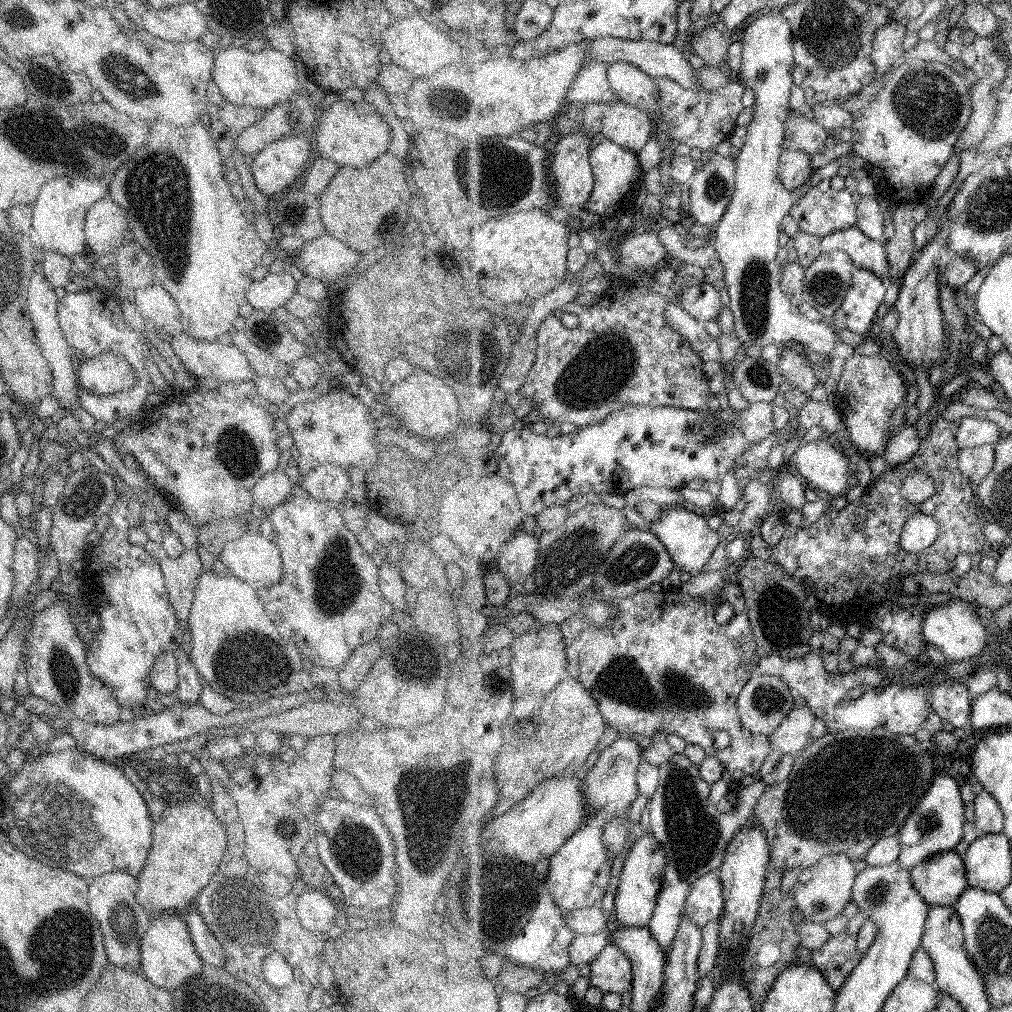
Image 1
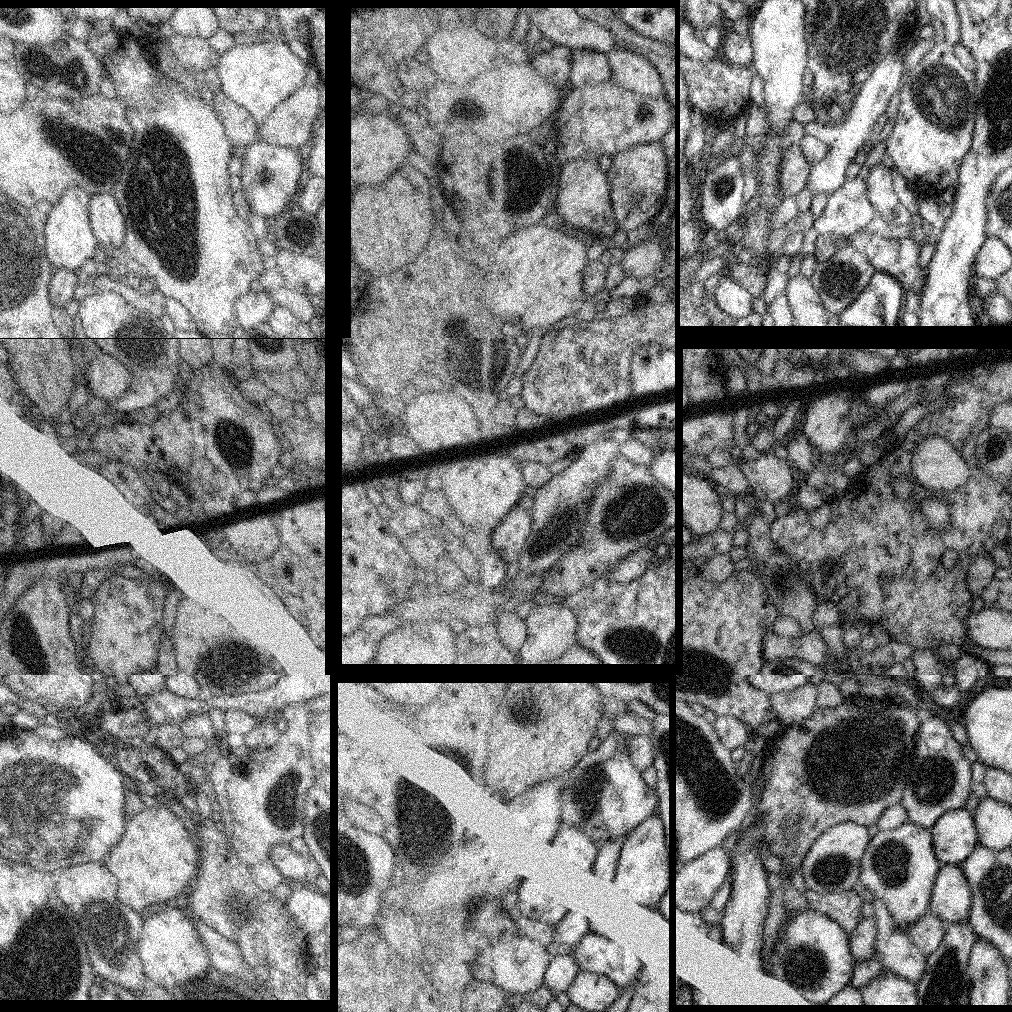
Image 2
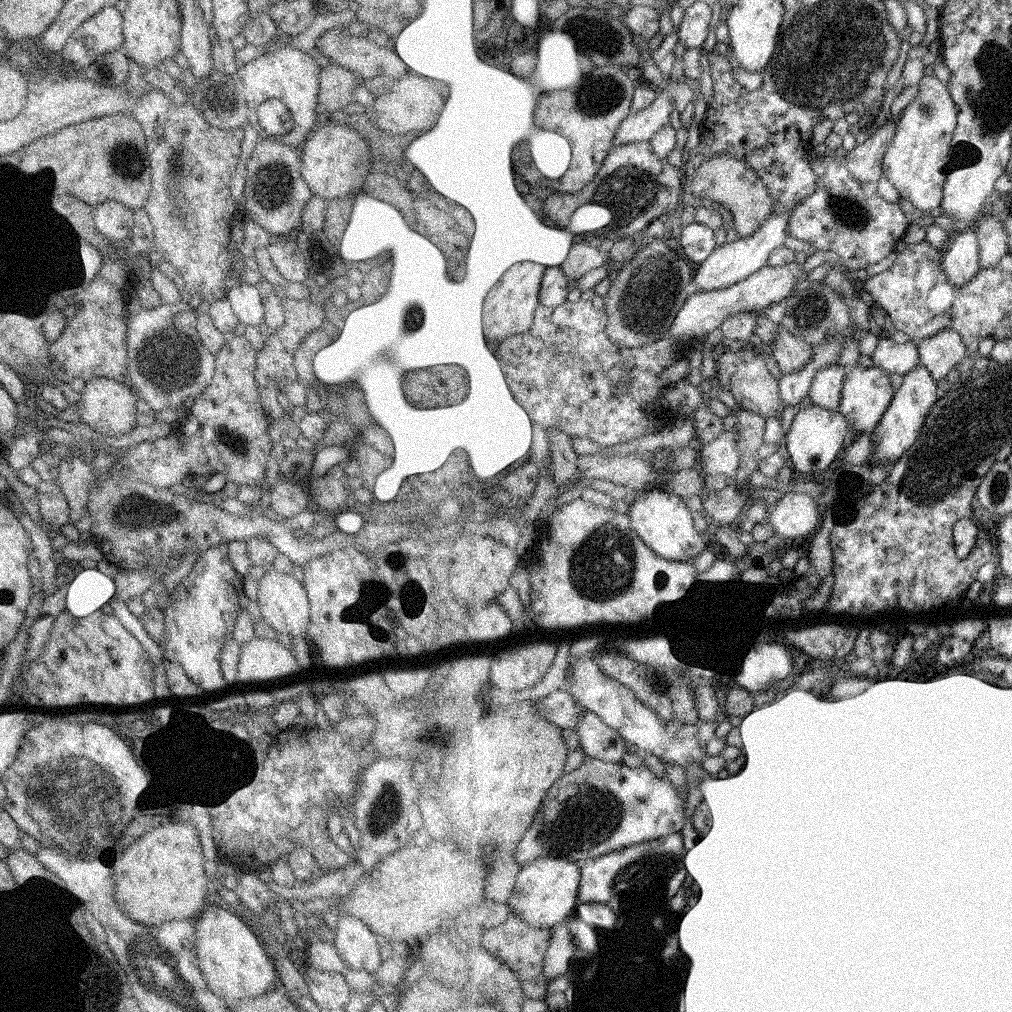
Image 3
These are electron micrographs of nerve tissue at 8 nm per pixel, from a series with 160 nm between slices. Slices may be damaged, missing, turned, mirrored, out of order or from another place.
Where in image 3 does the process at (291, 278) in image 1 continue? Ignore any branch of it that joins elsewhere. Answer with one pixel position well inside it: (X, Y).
(247, 302)

